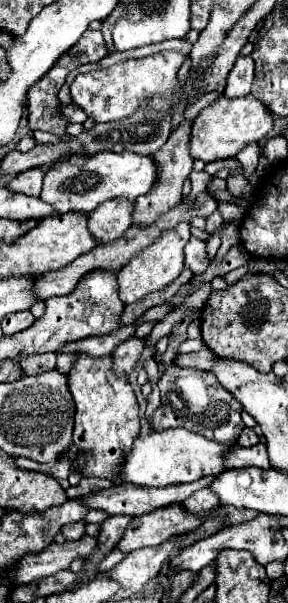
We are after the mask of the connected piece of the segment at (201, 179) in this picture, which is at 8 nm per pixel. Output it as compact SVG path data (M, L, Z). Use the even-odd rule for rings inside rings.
M192 171L190 173L190 181L192 181L192 193L188 195L188 197L184 197L182 199L182 203L192 203L202 191L206 191L206 185L208 185L208 181L210 181L212 177L206 173L206 171Z

